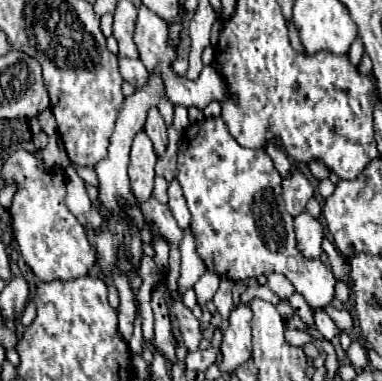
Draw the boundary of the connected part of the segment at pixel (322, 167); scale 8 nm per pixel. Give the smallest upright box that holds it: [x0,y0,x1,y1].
[309,159,329,179]

